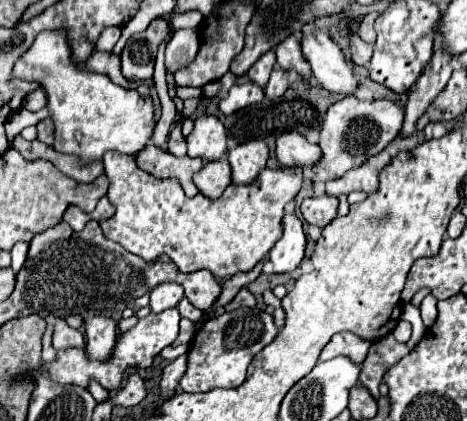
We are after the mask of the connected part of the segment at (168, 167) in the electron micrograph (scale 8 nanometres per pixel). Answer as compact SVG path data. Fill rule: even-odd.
M149 145L145 151L141 151L137 155L137 165L145 171L149 171L151 175L157 175L157 179L171 179L175 177L185 195L193 197L199 193L199 189L193 183L193 175L203 167L203 159L193 159L189 155L185 157L175 157L169 151L163 151L155 145Z

